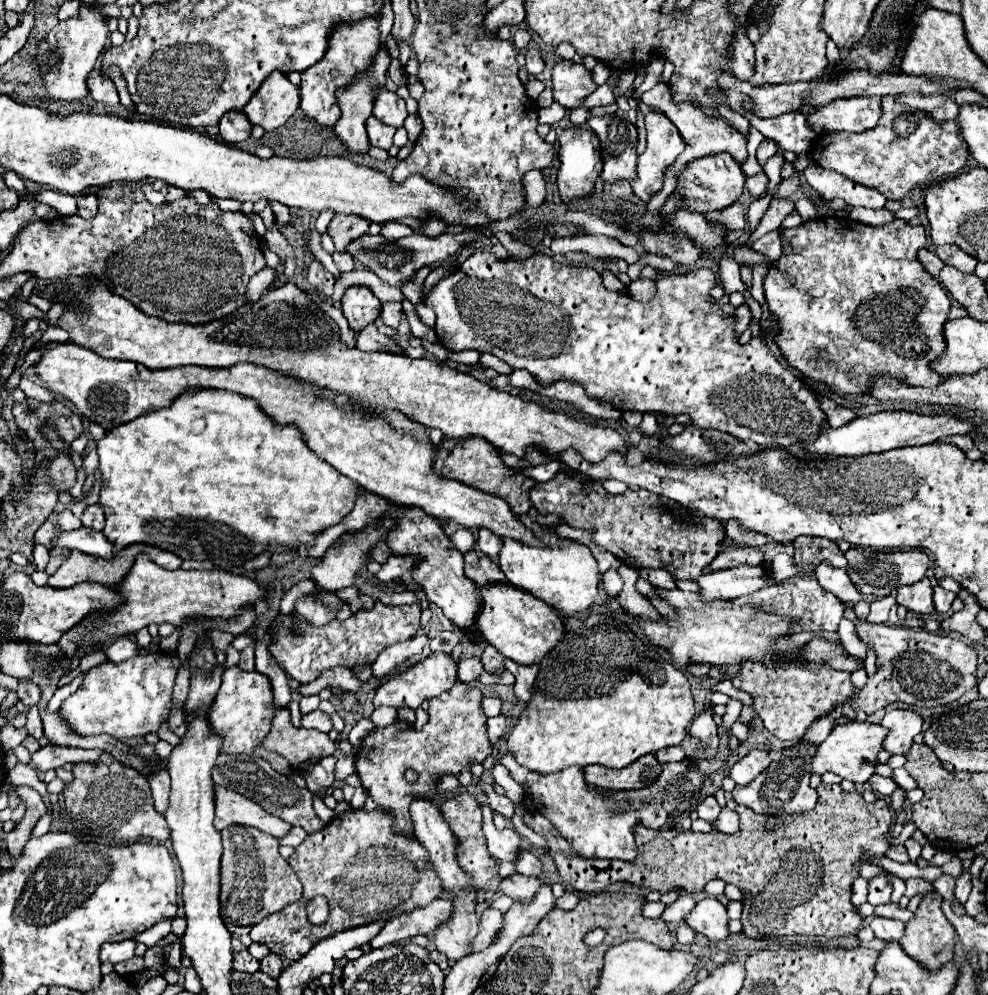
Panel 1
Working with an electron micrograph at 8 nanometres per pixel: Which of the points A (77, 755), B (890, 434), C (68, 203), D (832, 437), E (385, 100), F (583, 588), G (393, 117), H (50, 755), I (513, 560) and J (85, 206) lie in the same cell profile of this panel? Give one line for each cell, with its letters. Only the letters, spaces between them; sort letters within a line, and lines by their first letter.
A H
B D
C
E G
F I
J

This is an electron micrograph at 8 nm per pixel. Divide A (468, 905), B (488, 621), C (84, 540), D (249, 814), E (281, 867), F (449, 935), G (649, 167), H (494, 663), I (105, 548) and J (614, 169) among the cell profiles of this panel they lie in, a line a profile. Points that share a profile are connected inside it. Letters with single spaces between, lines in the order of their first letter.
A F
B
C I
D
E
G
H
J

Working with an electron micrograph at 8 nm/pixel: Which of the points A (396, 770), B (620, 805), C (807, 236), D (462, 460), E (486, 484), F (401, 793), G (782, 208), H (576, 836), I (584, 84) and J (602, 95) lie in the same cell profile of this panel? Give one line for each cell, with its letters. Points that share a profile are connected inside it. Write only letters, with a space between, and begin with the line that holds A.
A F
B H
C
D E
G
I
J

